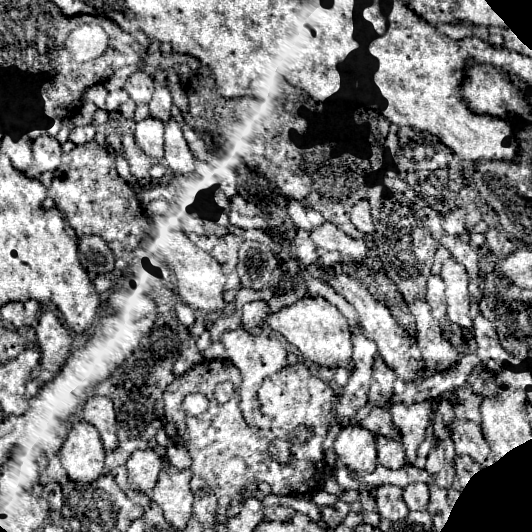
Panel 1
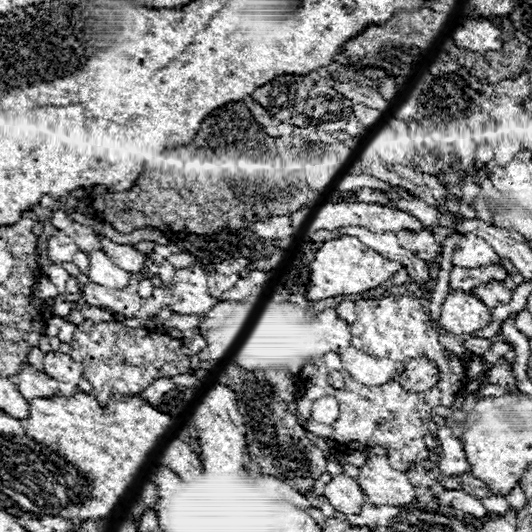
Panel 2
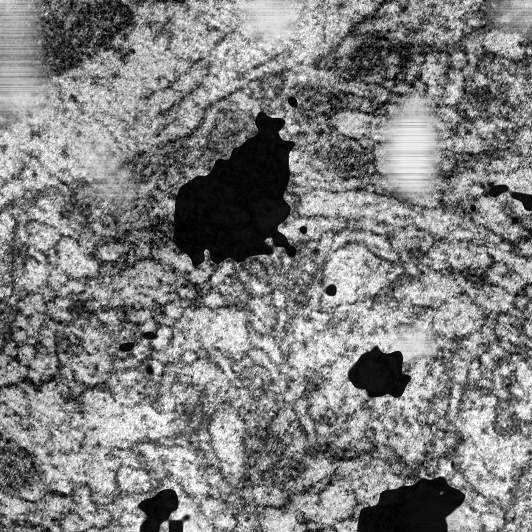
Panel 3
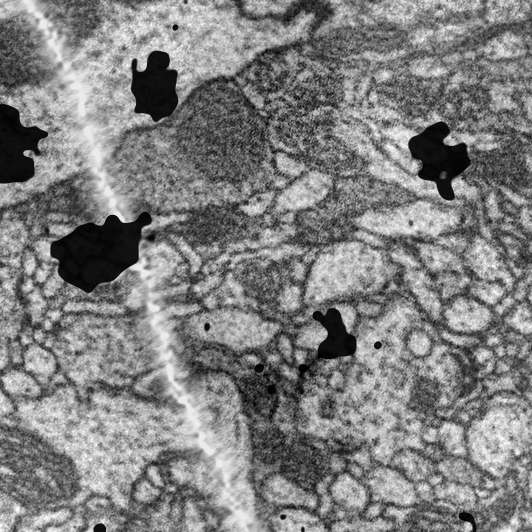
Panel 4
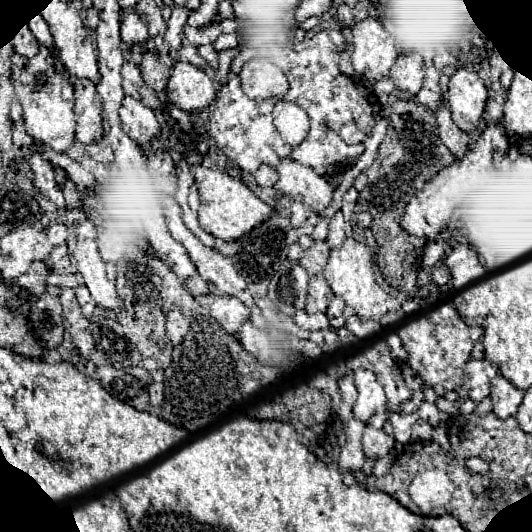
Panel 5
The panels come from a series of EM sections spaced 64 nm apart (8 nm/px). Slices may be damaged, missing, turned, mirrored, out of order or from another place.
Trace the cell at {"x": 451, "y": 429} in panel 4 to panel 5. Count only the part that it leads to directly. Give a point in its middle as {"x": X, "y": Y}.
{"x": 315, "y": 0}

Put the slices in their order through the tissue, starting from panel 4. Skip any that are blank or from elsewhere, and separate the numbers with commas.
4, 1, 2, 5, 3

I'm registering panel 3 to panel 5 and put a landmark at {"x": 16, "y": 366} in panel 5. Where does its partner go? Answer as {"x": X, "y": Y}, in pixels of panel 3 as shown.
{"x": 353, "y": 10}

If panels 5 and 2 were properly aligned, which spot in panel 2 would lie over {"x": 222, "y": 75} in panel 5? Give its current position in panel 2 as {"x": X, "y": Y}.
{"x": 448, "y": 345}

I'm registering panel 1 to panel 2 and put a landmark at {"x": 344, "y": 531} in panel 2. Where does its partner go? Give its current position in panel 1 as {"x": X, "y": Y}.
{"x": 112, "y": 489}

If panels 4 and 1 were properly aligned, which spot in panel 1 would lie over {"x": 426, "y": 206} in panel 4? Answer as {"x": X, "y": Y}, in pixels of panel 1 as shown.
{"x": 415, "y": 351}

